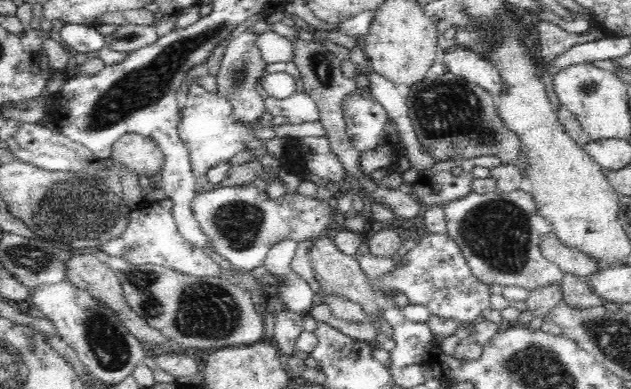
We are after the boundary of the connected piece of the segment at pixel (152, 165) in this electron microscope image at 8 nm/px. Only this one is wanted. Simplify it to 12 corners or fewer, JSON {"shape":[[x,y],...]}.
{"shape":[[129,134],[111,158],[139,176],[155,176],[165,154],[153,139]]}

